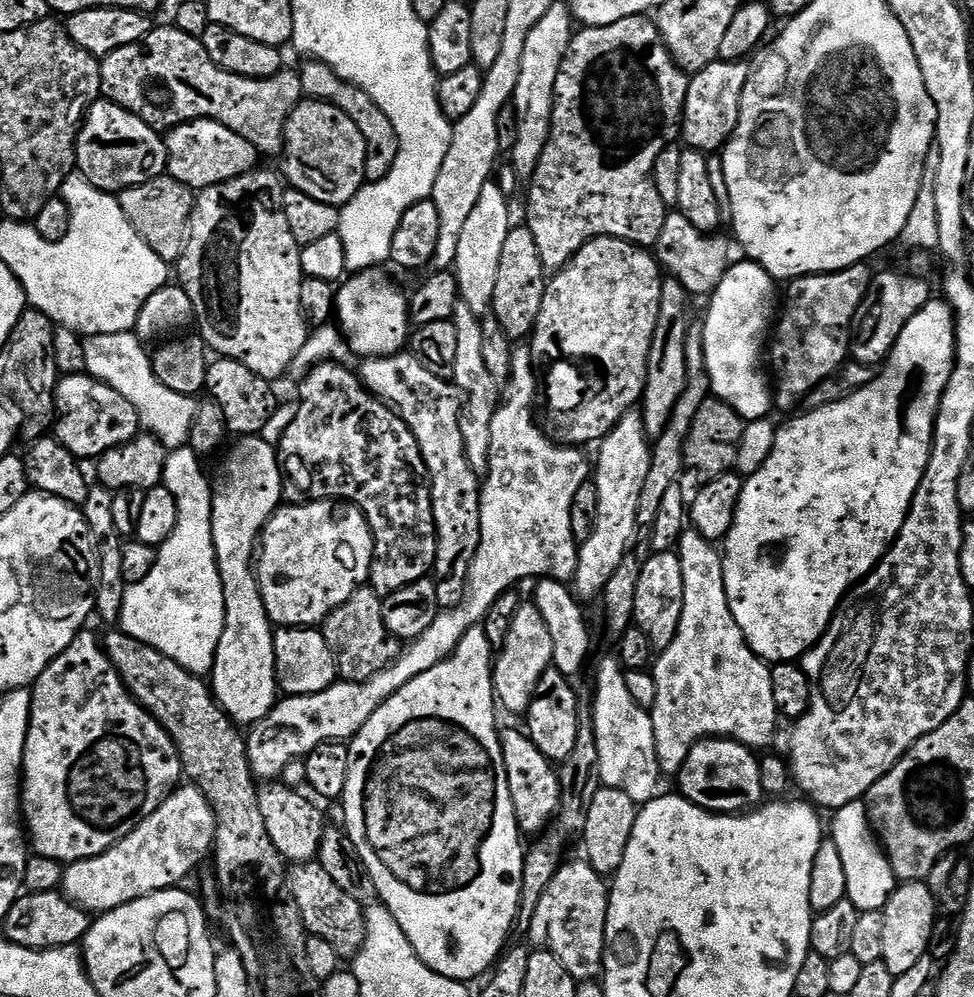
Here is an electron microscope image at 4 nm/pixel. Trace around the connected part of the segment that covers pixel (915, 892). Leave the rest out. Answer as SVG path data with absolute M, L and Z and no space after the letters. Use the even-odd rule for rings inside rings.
M910 880L892 891L888 904L883 908L886 926L882 941L882 961L894 977L906 974L924 956L928 955L930 934L938 919L937 897L928 889L927 883Z

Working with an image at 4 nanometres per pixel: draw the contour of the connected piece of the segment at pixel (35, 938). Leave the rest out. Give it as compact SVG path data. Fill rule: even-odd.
M61 891L25 893L2 922L2 930L12 944L30 949L73 947L81 943L91 928L91 915L73 904Z

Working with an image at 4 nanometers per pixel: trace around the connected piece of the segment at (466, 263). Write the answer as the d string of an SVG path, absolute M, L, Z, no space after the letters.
M490 179L486 186L482 186L482 195L478 197L474 211L468 215L462 234L458 237L458 254L454 265L461 301L470 306L470 310L474 310L474 314L481 318L492 311L502 249L506 243L506 234L510 234L514 226L512 212L508 209L508 200L496 183L495 179Z

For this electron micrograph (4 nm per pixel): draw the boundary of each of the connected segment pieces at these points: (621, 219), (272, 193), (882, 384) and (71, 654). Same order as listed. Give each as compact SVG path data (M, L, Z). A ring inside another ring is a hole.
M647 15L631 16L630 18L622 18L622 22L614 22L610 26L581 27L573 35L570 46L566 50L554 86L556 97L552 107L550 138L546 142L546 150L542 150L542 158L538 162L536 173L530 178L529 184L532 185L528 188L528 220L526 220L526 226L530 230L530 234L534 234L534 243L538 245L538 258L542 258L545 273L561 272L571 262L572 256L578 254L578 250L582 250L582 246L586 246L586 242L596 240L599 236L618 238L648 250L658 242L658 234L662 234L666 205L662 202L662 198L658 198L658 190L654 186L652 171L654 170L654 161L658 159L658 154L662 154L665 146L673 143L681 135L690 76L676 63L676 59L670 54L668 47L664 45L664 39L657 21L648 19L652 18Z
M253 170L242 174L238 178L230 178L221 184L199 189L196 205L192 211L192 220L188 223L188 239L184 242L184 252L178 261L178 267L180 267L178 283L181 288L186 290L186 294L190 294L192 315L195 323L197 325L200 323L198 332L205 345L217 357L242 362L242 366L250 366L250 370L254 370L254 374L276 382L279 381L278 378L283 372L287 373L291 369L298 350L302 350L302 346L306 346L310 335L310 325L304 321L304 315L302 314L301 291L305 277L300 261L302 245L294 242L294 234L290 234L290 226L286 223L286 214L284 213L284 189L286 184L277 173L276 177L272 172L260 171Z
M933 298L928 301L926 306L922 306L922 310L918 310L918 314L914 314L914 318L910 318L910 322L906 322L898 342L892 348L892 353L888 355L887 360L883 361L876 377L869 384L830 406L805 411L803 413L805 416L790 421L785 428L777 427L774 450L770 450L770 458L766 458L766 462L762 462L762 470L758 470L753 476L745 479L732 529L728 531L722 544L726 598L730 602L734 622L738 622L738 626L742 626L742 634L746 638L746 642L761 660L769 665L774 665L796 662L804 657L822 638L822 634L830 626L832 616L845 596L864 577L875 570L878 561L888 553L892 543L898 538L908 517L914 494L922 482L922 474L926 474L926 466L930 462L930 450L936 429L936 415L940 409L942 394L950 382L950 374L955 365L956 314L947 299Z
M81 630L74 638L74 642L70 642L70 646L66 646L66 650L62 650L62 654L58 654L58 658L54 658L54 662L50 662L50 666L46 666L46 670L42 670L42 674L37 678L35 684L31 685L32 709L28 719L28 733L24 747L22 820L26 825L26 836L30 841L31 851L37 856L54 858L59 864L65 866L76 860L100 856L106 850L110 850L110 846L114 846L122 838L126 838L126 834L130 834L130 830L134 830L146 817L154 814L154 810L158 810L161 802L171 792L176 791L184 771L178 750L168 731L132 697L128 687L124 685L122 678L112 667L110 658L105 654L101 637L88 631Z

